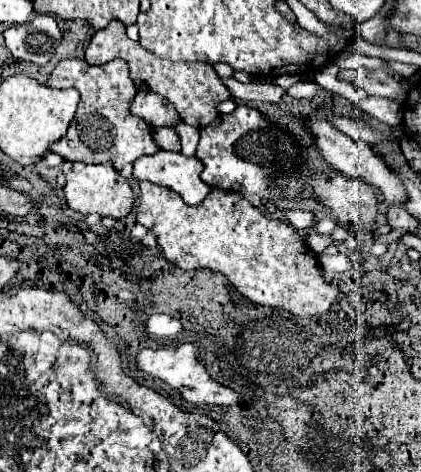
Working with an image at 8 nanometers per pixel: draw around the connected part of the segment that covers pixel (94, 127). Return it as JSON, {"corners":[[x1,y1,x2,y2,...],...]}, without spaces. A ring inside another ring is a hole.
{"corners":[[64,59,50,73,48,85,57,89,74,87,80,91,78,111,70,123,68,133,64,135,64,139,60,139,60,143,52,143,52,151,62,155,66,161,110,161,114,163,114,169,120,171,124,165,134,163,138,157,154,155,158,151,152,139,152,127,128,113,136,87,128,75,126,63,116,61,106,65,88,65,84,59]]}

